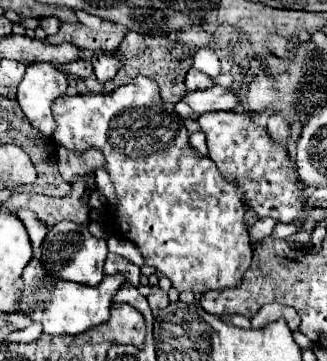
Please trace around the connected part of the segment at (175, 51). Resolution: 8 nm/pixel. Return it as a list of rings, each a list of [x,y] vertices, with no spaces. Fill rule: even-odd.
[[[129,32],[125,36],[119,52],[121,52],[121,60],[125,62],[125,66],[111,82],[105,84],[105,92],[113,92],[115,88],[129,84],[131,80],[135,80],[137,76],[143,74],[143,76],[151,76],[153,80],[159,82],[161,96],[167,104],[177,104],[187,94],[185,74],[189,72],[189,68],[193,64],[193,56],[195,56],[195,50],[191,46],[173,42],[167,36],[141,36],[137,32]]]

